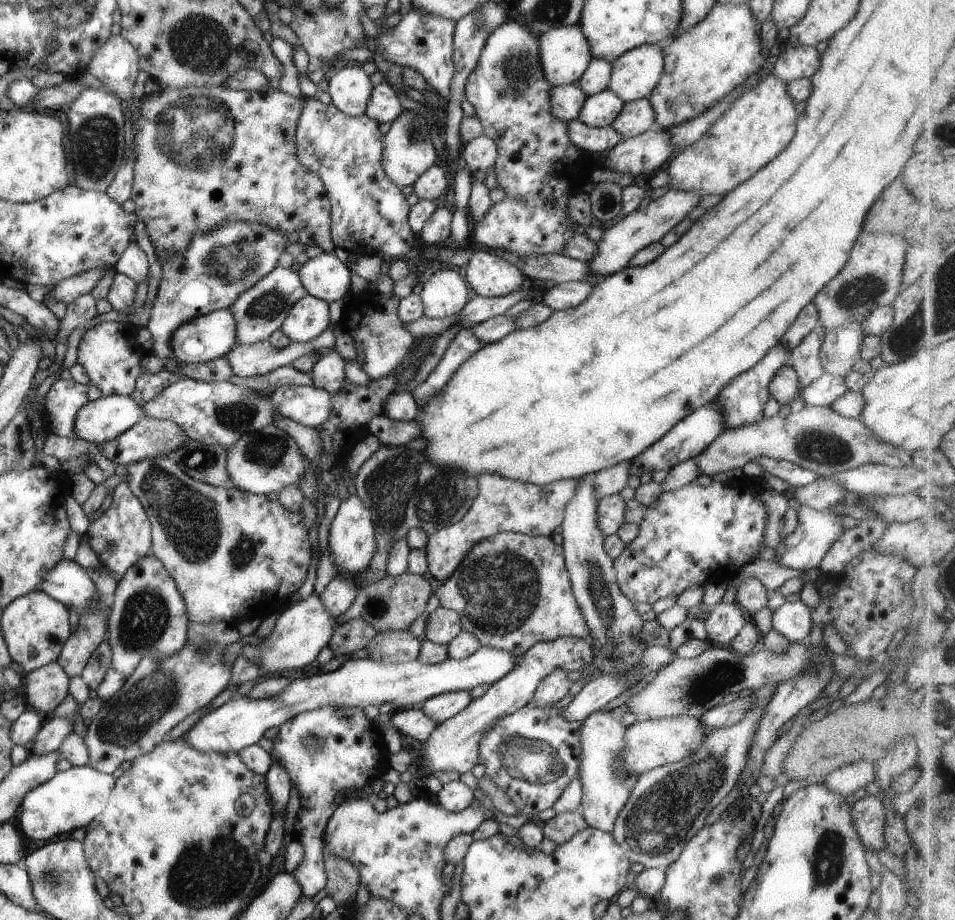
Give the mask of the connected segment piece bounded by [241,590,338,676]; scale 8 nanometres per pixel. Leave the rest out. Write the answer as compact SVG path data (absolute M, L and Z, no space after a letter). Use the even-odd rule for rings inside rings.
M312 592L308 598L299 601L294 605L288 605L281 610L281 616L270 632L270 636L262 640L262 644L248 644L244 646L241 654L247 660L258 664L264 676L273 676L282 673L284 670L296 670L308 666L317 660L320 650L330 644L336 630L336 616L324 608L320 596Z

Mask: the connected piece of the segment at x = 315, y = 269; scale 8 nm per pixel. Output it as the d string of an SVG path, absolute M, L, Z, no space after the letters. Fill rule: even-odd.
M321 253L300 266L300 280L308 295L328 303L343 300L352 291L352 271L334 253Z

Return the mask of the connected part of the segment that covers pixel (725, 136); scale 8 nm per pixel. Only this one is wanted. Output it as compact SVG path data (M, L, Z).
M776 74L762 77L752 90L732 102L732 106L710 126L708 132L686 146L670 162L669 186L684 191L698 190L702 197L728 194L788 146L788 140L792 140L796 130L796 118L798 112L794 108L794 98L788 92L788 82L780 80Z

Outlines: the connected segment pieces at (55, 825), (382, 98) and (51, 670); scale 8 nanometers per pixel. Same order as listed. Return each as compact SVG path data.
M88 765L85 766L72 766L70 770L64 772L57 772L57 774L50 778L47 782L44 782L41 786L36 786L33 790L30 790L22 803L20 804L20 832L23 837L28 840L50 840L61 833L69 834L73 833L76 829L84 827L87 829L88 824L104 811L106 804L108 804L108 798L112 793L115 786L114 776L108 775L98 770L93 770Z
M382 82L373 88L365 114L379 124L392 123L402 110L397 92L388 82Z
M53 661L28 675L23 675L29 707L38 712L54 712L69 695L68 674Z

